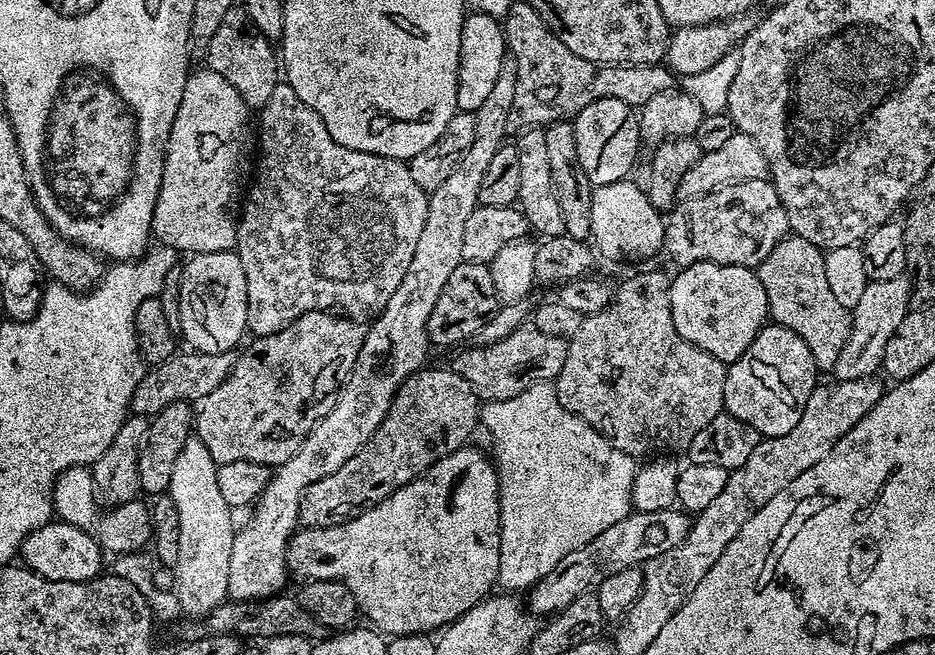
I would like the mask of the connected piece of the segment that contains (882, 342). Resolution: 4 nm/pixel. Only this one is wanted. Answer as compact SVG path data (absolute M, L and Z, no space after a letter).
M907 275L889 278L887 282L868 283L858 306L851 309L850 338L846 338L846 346L842 348L842 354L834 369L837 381L876 376L881 371L886 354L886 342L894 338L894 330L898 330L898 325L902 323L902 318L906 318L912 303L912 282Z

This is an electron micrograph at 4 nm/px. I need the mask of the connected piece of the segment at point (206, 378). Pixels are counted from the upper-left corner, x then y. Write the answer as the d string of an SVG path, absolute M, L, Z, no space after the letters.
M235 351L223 352L220 355L197 352L185 353L177 353L166 363L155 365L145 371L143 378L139 380L139 384L131 396L130 410L135 415L151 418L174 402L199 402L207 394L213 393L226 380L232 373L237 358Z

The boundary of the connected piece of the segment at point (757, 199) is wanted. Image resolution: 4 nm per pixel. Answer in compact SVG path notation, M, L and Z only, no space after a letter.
M768 178L743 180L737 184L728 184L717 192L702 194L698 198L689 200L680 200L667 213L664 230L663 251L668 252L669 258L680 268L688 268L698 262L714 262L753 270L759 268L766 254L770 254L770 250L774 250L774 246L778 246L778 242L790 232L786 210L778 198L775 186Z

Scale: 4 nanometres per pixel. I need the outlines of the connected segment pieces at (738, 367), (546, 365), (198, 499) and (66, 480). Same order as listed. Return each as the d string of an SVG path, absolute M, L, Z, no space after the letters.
M775 322L765 323L754 342L750 342L750 346L742 354L742 358L727 365L727 369L724 411L754 426L754 430L758 430L764 438L790 434L790 430L798 426L798 418L802 418L802 410L806 410L810 394L818 387L818 369L810 354L810 346L806 346L806 342L802 342L802 338L794 334L794 330L786 330Z
M526 322L518 330L514 330L514 334L506 334L502 342L468 347L460 350L465 352L458 353L456 361L451 361L450 367L453 372L466 378L470 386L474 386L481 401L487 402L514 398L530 386L555 381L556 375L566 363L568 341L550 338L550 334L542 334L542 330Z
M195 434L189 436L174 462L174 475L167 490L178 510L178 562L174 569L174 591L179 611L185 612L188 618L208 616L229 599L230 550L237 529L234 524L232 528L234 510L218 491L216 465L202 441Z
M70 466L70 470L63 472L56 480L52 491L55 515L63 523L78 526L83 532L91 534L105 553L116 556L125 556L128 552L138 552L149 547L152 538L152 513L149 505L142 501L143 499L137 498L125 504L108 506L103 509L105 512L96 516L96 483L92 481L92 469L88 466Z

